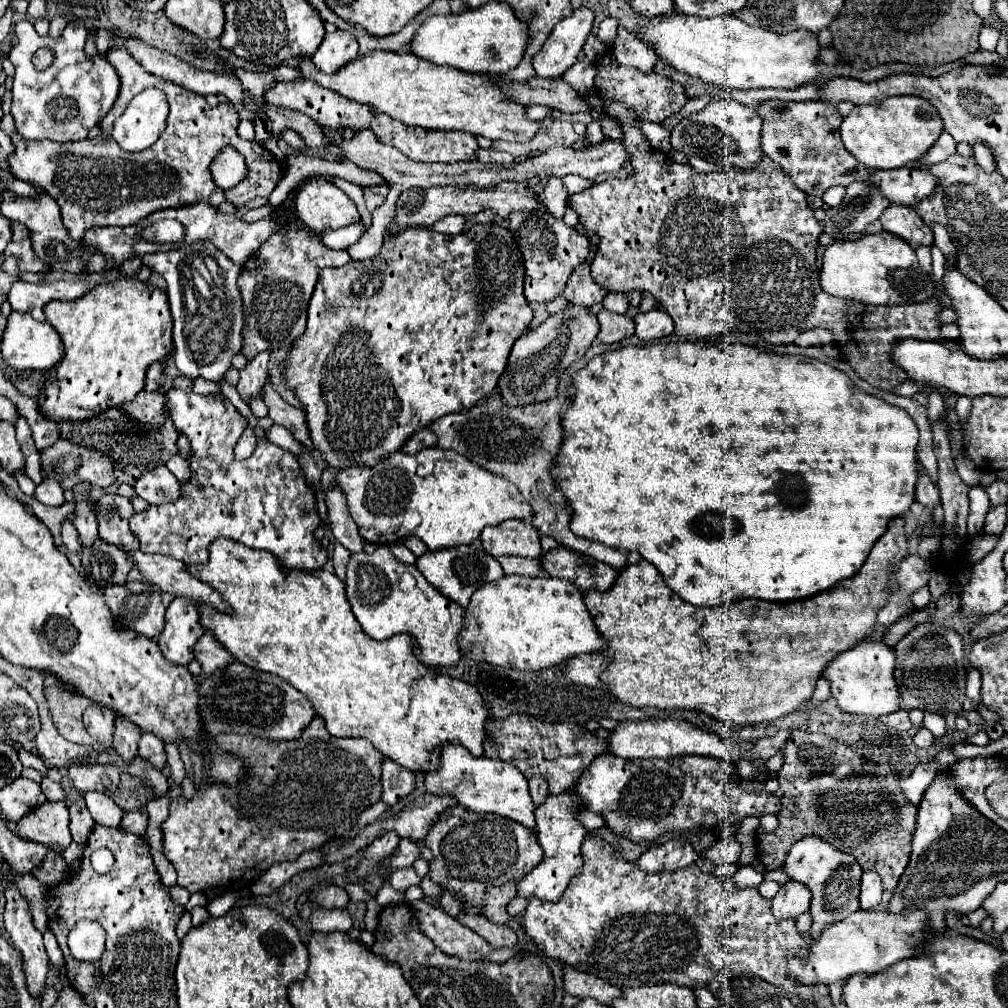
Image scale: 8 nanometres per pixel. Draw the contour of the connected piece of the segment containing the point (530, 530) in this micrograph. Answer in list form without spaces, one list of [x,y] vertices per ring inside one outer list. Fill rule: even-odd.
[[[504,520],[498,526],[488,526],[482,530],[482,546],[484,550],[498,556],[526,556],[540,558],[540,534],[538,530],[524,520]]]

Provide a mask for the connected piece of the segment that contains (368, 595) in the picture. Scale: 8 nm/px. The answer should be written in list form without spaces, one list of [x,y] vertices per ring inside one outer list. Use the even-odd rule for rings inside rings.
[[[378,546],[374,554],[352,554],[346,574],[346,596],[352,606],[356,620],[362,630],[374,640],[388,640],[396,634],[410,634],[416,642],[416,656],[422,664],[428,666],[450,666],[460,660],[458,632],[462,628],[464,608],[456,602],[450,602],[440,594],[416,566],[402,564],[390,552],[388,546]],[[410,572],[416,578],[416,588],[410,592],[400,590],[400,576]]]

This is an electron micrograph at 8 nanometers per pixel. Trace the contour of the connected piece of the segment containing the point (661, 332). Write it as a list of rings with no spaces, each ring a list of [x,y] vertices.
[[[654,308],[650,312],[636,314],[634,324],[636,324],[636,336],[638,336],[640,344],[654,342],[654,340],[670,336],[674,332],[674,322],[662,308]]]

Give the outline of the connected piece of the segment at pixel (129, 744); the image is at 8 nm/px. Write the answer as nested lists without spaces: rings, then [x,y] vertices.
[[[116,718],[116,728],[114,728],[114,750],[124,758],[124,762],[134,760],[138,754],[138,740],[140,740],[140,730],[134,726],[134,722],[126,722],[126,718]]]

